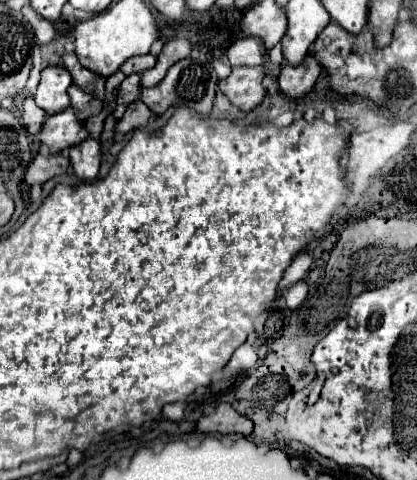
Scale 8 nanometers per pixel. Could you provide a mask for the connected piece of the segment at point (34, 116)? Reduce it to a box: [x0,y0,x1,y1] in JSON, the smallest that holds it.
[23,98,47,134]

